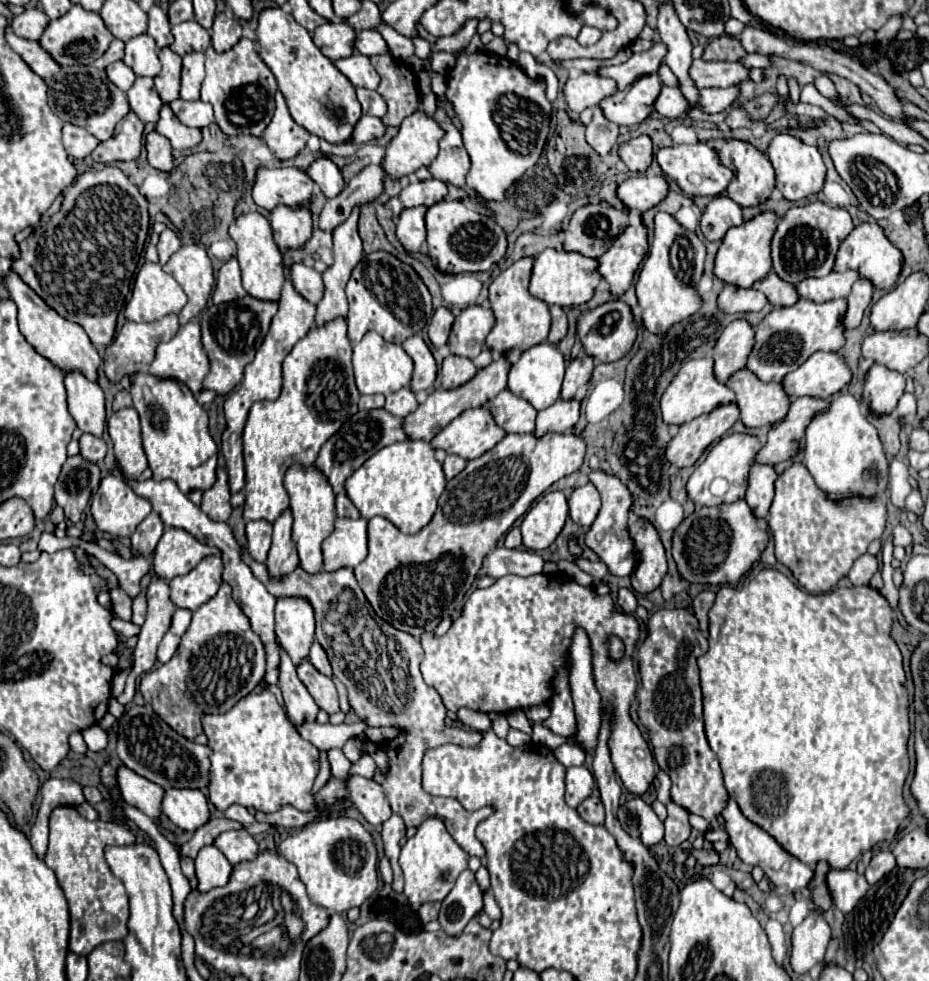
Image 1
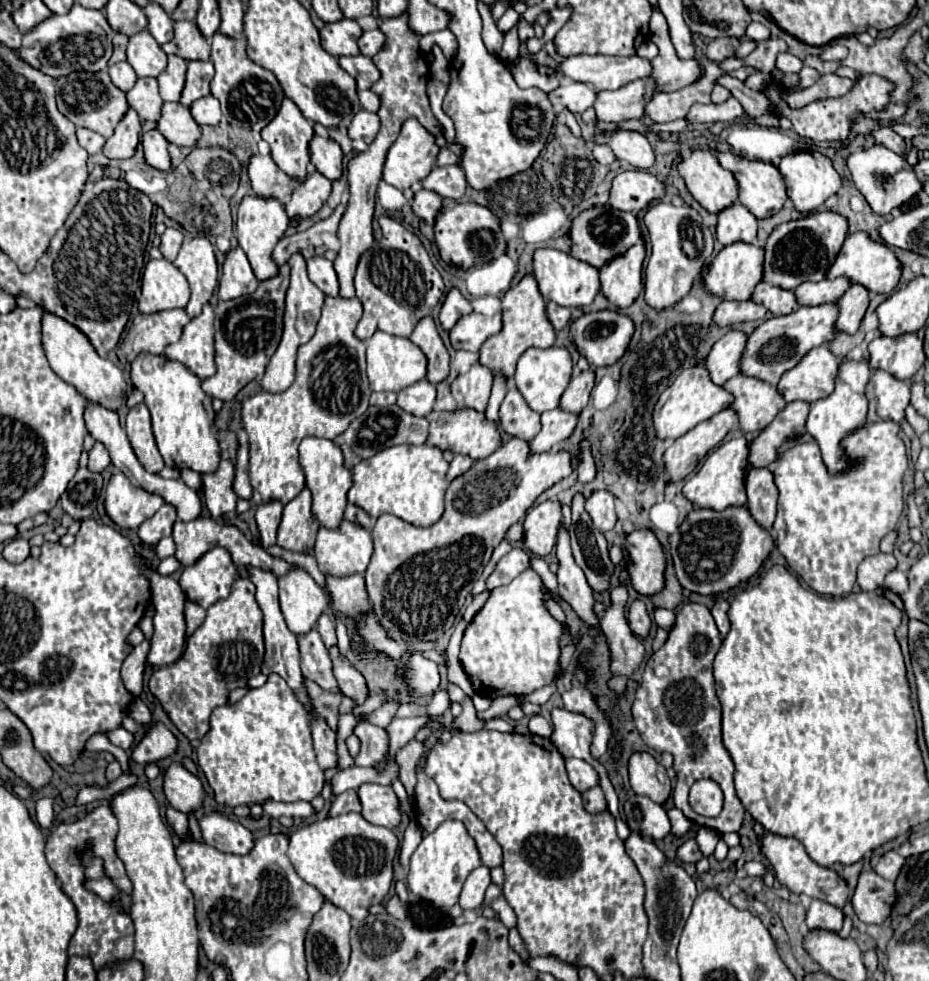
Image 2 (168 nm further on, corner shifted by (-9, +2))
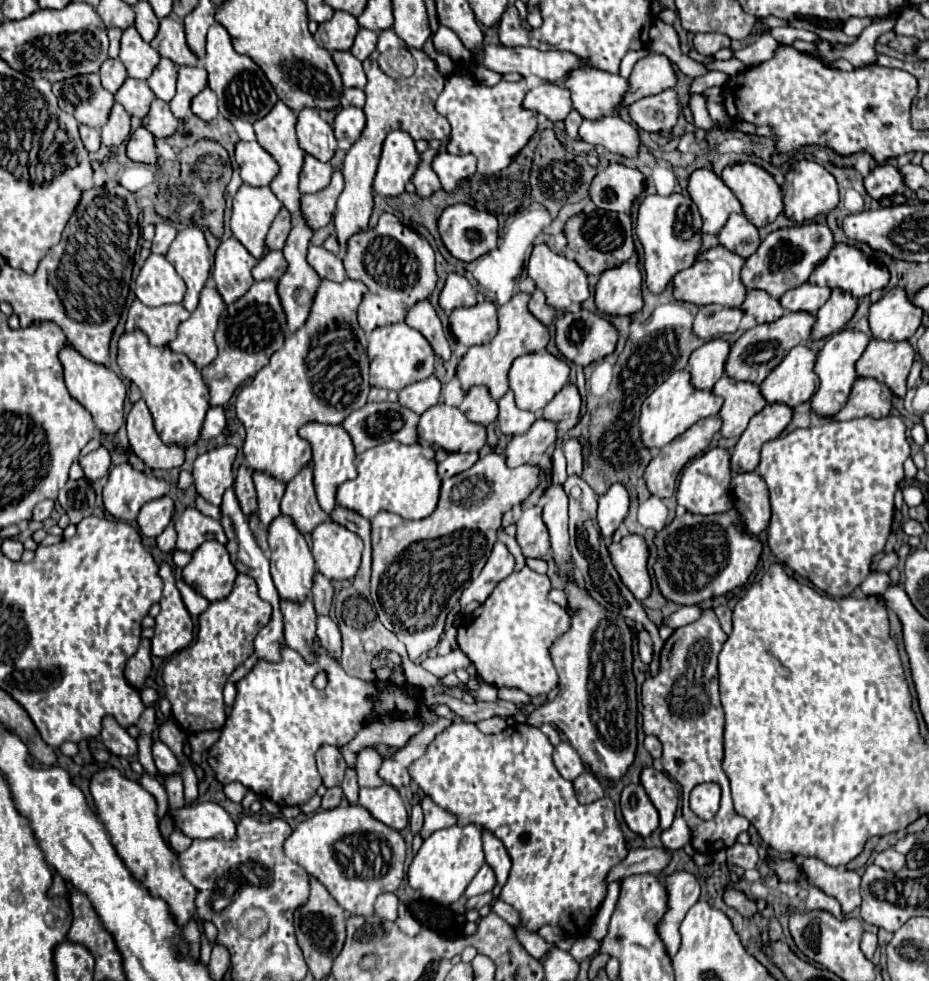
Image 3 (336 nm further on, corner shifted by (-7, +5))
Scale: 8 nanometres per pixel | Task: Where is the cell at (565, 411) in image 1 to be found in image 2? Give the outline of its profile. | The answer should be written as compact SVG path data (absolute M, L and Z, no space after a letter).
M553 408L541 414L541 432L529 442L533 452L549 452L561 446L575 430L579 416L563 408Z

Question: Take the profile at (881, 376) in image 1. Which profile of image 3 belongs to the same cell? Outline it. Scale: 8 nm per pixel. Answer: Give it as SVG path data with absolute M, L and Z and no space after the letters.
M857 379L853 383L849 401L831 419L847 421L855 417L883 417L891 411L891 389L875 379Z

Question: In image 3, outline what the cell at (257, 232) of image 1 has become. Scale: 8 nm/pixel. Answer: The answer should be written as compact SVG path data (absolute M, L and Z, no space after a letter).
M243 183L237 189L233 197L231 231L247 247L247 251L255 255L255 259L261 259L265 253L265 235L281 207L281 201L269 187L253 187Z

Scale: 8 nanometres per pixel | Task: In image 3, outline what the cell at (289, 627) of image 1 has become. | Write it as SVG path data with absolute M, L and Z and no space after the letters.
M277 515L267 527L267 541L271 549L271 577L283 599L305 599L311 593L311 575L315 575L313 555L305 537L295 527L293 519L287 515Z

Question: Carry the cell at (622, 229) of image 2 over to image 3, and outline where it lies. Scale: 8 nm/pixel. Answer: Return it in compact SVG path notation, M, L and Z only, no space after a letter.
M595 211L591 215L579 213L567 221L565 237L569 255L577 261L577 265L583 271L589 271L589 275L601 275L607 269L619 267L625 261L629 261L629 257L635 253L633 225L627 213L607 213L607 211Z

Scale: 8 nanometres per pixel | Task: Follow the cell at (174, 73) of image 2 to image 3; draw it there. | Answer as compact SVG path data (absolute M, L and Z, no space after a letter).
M161 59L153 73L147 79L147 85L155 93L157 99L171 101L175 95L175 81L177 81L177 67L171 63L171 59Z

